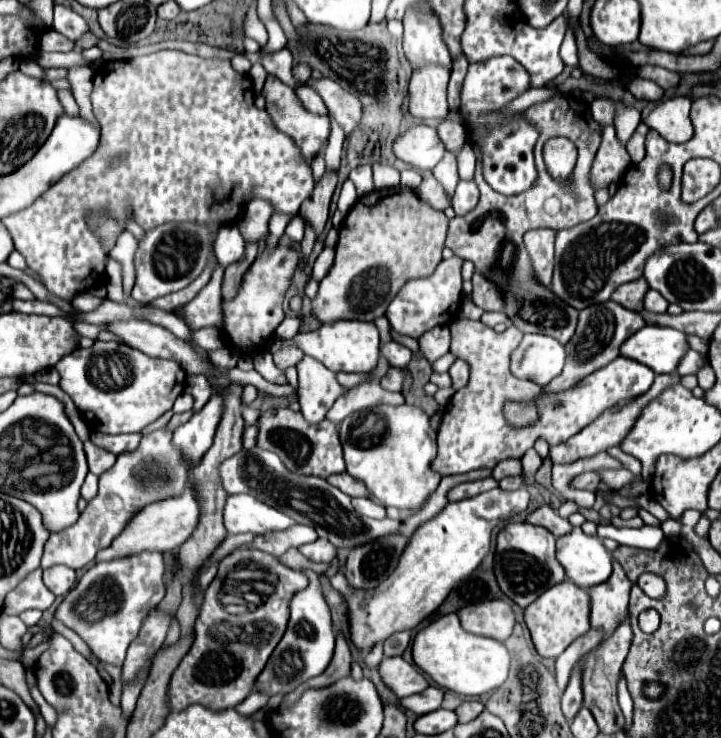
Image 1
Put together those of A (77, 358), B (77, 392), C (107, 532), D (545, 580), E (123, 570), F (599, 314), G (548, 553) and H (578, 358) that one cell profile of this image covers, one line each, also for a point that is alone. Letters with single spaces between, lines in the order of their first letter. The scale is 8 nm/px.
A B
C
D G
E
F H

